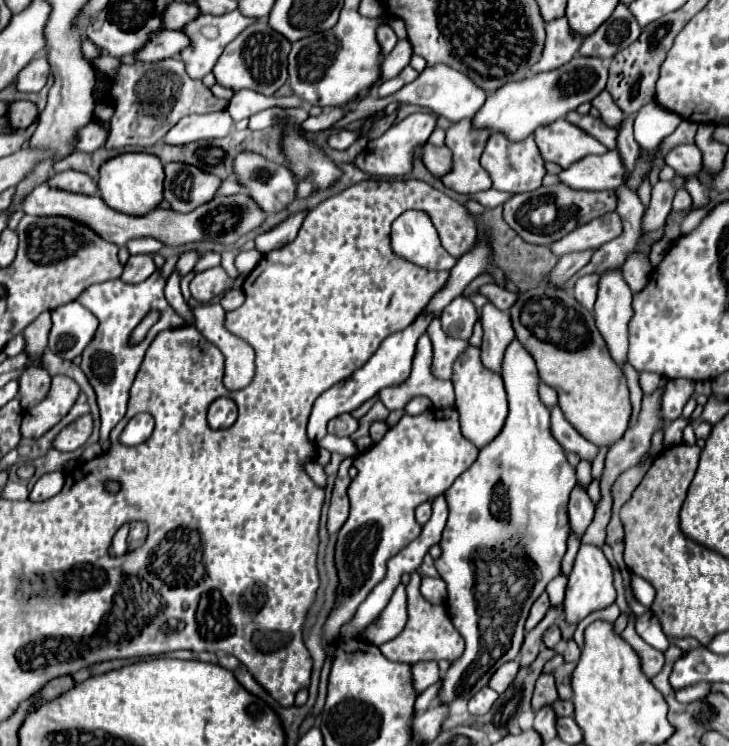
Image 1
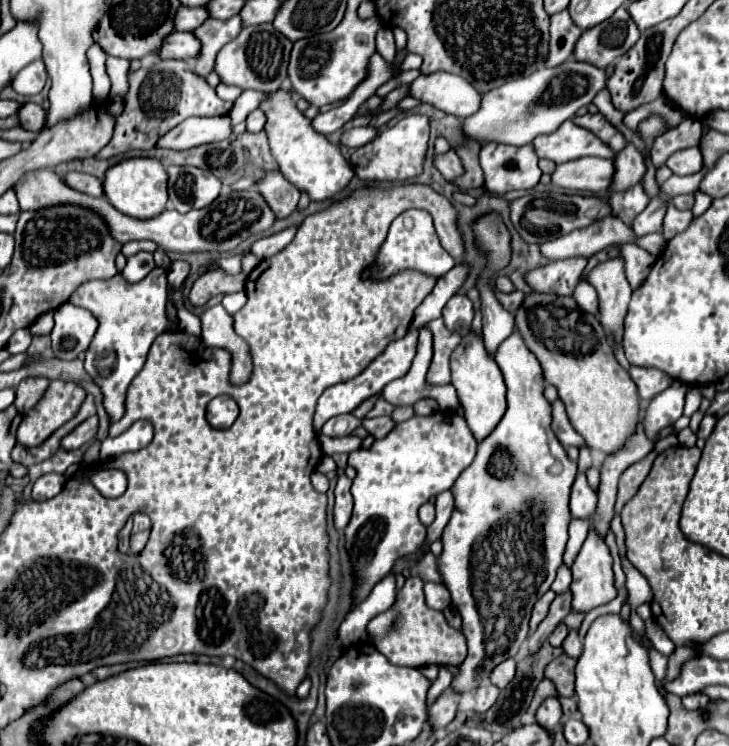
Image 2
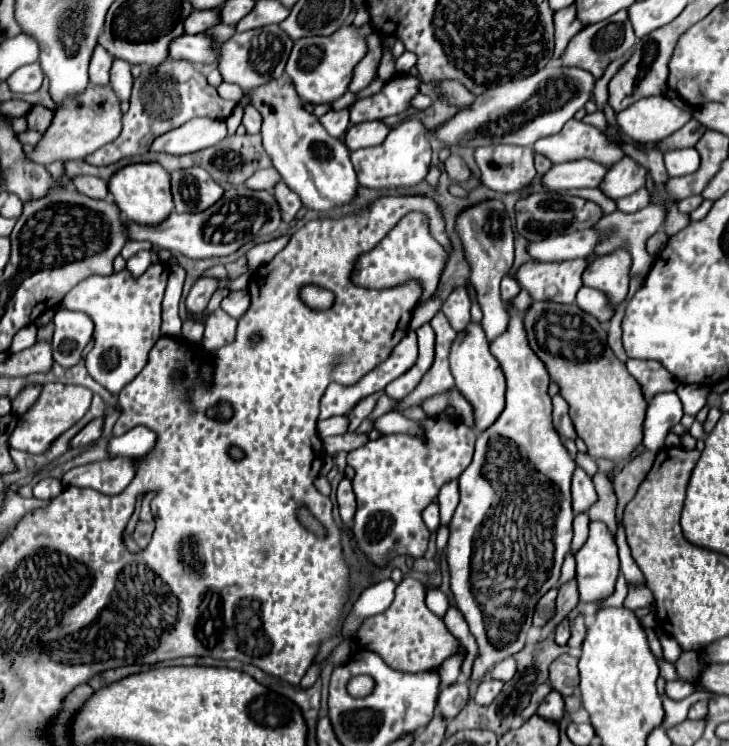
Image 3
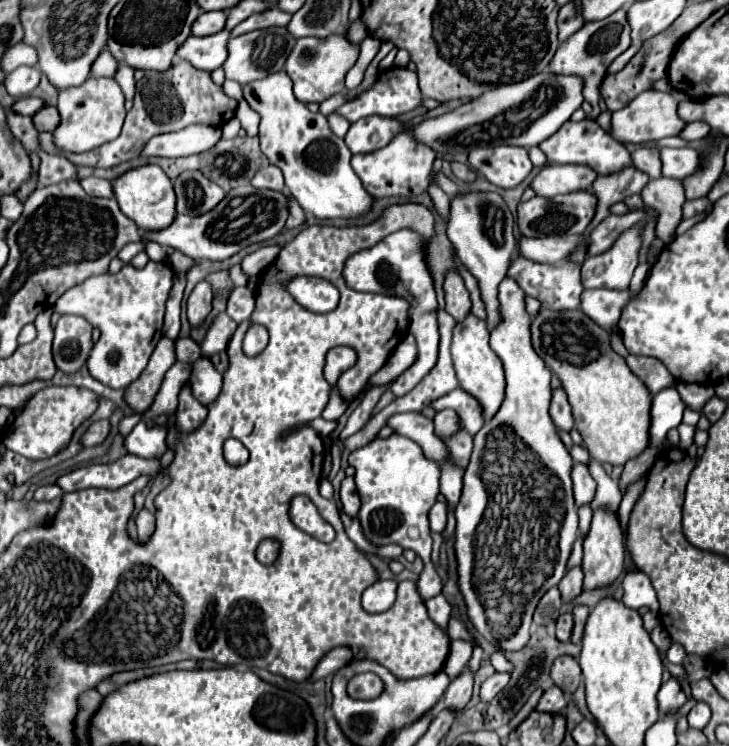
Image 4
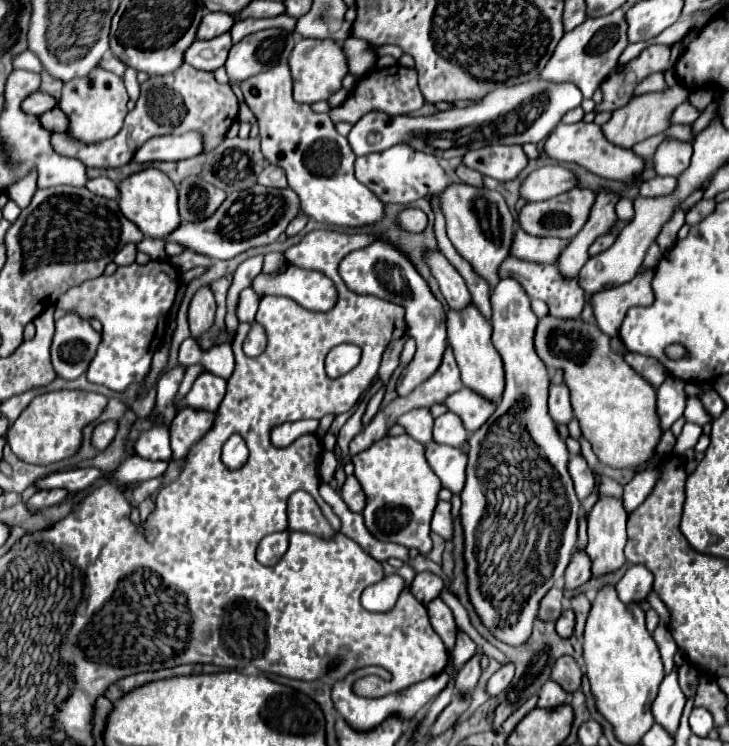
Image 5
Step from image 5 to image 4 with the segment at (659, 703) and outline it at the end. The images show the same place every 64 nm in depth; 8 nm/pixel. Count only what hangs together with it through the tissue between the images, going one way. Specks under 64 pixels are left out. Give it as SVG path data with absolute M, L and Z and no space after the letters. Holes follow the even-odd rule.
M670 678L666 684L662 684L660 692L658 692L658 702L660 702L660 714L664 716L668 710L676 710L686 702L686 694L682 690L682 686L678 682L674 682L674 678Z

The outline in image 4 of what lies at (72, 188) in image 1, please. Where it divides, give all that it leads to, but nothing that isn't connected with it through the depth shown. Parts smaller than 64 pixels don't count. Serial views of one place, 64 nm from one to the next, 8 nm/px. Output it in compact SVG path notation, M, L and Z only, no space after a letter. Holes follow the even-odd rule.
M96 176L82 178L80 186L84 188L86 194L92 194L92 196L100 196L100 198L112 198L114 196L112 184L108 180L104 180L104 178L96 178Z

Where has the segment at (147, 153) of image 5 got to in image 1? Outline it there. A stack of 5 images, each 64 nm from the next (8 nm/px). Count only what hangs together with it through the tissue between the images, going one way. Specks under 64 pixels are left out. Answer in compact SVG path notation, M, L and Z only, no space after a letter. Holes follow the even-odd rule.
M220 110L216 114L194 114L180 120L172 130L164 136L166 144L188 144L198 140L224 138L232 130L232 118L228 110Z

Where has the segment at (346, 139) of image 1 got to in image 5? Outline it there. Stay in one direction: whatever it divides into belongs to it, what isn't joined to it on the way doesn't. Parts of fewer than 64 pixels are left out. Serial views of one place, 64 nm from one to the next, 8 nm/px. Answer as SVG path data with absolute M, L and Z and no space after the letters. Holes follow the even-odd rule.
M534 78L532 82L524 82L524 86L492 90L482 100L476 100L476 104L470 104L464 108L452 108L446 112L434 112L432 116L412 118L412 116L388 116L384 112L368 112L352 126L352 130L348 134L348 142L352 144L352 152L356 156L384 152L398 142L406 142L414 150L422 150L422 152L434 154L438 158L454 158L454 156L464 156L468 150L494 146L494 144L520 144L520 146L528 144L528 142L538 144L550 136L550 132L560 124L560 120L566 112L578 108L580 104L582 104L582 92L576 86L572 86L572 82L552 84L552 82L540 82L540 78Z

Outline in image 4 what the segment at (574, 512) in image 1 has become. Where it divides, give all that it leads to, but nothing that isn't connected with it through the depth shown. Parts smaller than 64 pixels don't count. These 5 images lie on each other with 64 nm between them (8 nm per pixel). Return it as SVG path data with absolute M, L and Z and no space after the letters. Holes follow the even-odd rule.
M574 464L572 482L574 482L576 506L590 504L594 494L596 494L596 482L594 482L594 478L590 476L590 472L588 472L588 468L584 464Z

